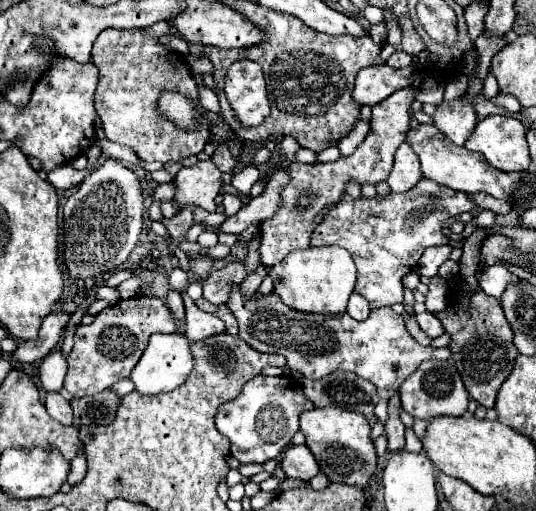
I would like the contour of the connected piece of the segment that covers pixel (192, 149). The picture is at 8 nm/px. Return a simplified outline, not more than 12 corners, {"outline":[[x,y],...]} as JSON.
{"outline":[[140,29],[92,47],[106,139],[140,159],[182,161],[208,133],[156,117],[160,89],[198,101],[184,55]]}

